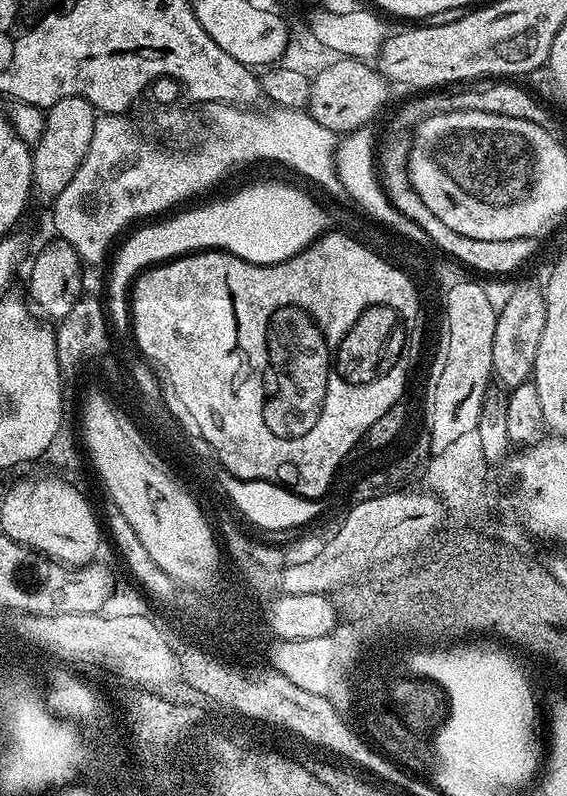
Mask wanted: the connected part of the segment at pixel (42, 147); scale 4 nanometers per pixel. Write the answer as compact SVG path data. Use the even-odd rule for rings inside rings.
M81 96L62 98L53 108L47 109L45 130L32 148L32 187L35 195L55 198L74 178L86 150L90 150L90 138L94 138L94 126L98 119L96 108Z

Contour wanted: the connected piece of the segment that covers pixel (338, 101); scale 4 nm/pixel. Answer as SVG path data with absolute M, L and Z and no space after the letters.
M342 58L312 80L307 111L322 122L326 130L347 134L375 121L375 116L388 104L388 87L389 81L371 63L363 59Z

